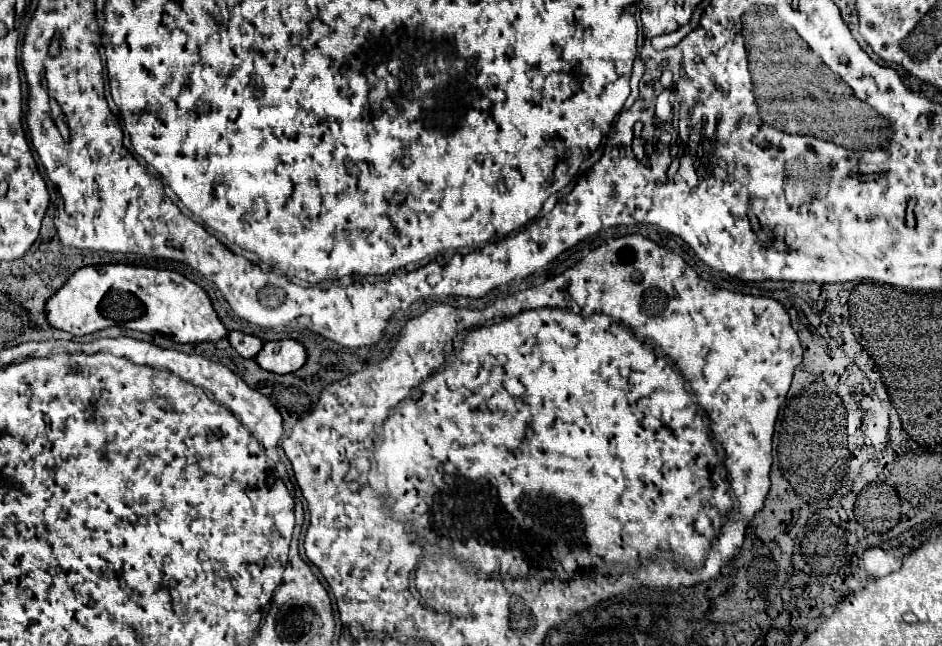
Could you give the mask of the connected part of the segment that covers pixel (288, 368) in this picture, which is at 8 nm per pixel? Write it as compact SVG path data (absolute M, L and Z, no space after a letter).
M295 339L269 341L263 345L263 351L259 351L255 361L271 373L293 373L305 365L307 351L305 345Z

